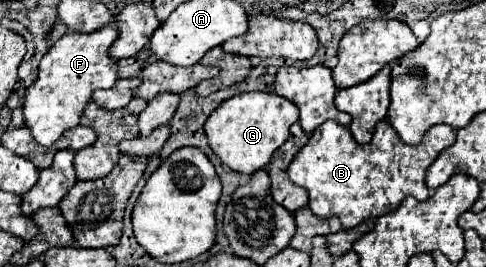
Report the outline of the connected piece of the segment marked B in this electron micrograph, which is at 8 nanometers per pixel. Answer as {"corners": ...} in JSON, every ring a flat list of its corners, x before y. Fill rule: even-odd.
{"corners":[[382,119,376,125,372,141,368,145,358,145,348,127,342,127,336,121,324,121,314,129,308,145,296,155,288,175,298,187,304,187,310,193,308,207,316,217,324,221,338,217,344,229,352,229,366,219,398,209,408,195,426,201,430,197,430,189,424,181,426,169,444,149,454,145,454,141,456,131,450,125,434,125,434,129,426,133,422,145,410,147,402,143,392,125]]}

